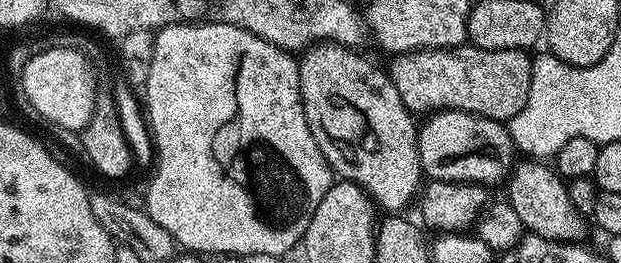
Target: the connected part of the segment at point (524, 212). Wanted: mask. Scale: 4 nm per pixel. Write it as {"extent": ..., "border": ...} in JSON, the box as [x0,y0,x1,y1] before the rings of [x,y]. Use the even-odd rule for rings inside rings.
{"extent":[507,160,586,242],"border":[[[521,160],[507,175],[507,201],[519,216],[522,227],[530,234],[551,238],[556,242],[577,242],[585,234],[586,219],[572,206],[566,179],[552,165],[541,160]]]}

